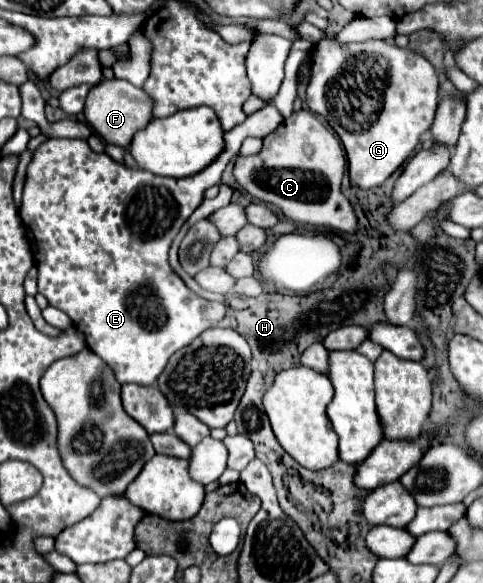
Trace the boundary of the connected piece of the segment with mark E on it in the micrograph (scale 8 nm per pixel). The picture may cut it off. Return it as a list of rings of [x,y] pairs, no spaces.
[[[267,104],[247,116],[243,124],[225,132],[225,148],[215,164],[209,164],[203,172],[187,178],[165,178],[121,166],[111,156],[93,152],[87,140],[51,138],[33,152],[33,160],[27,168],[21,218],[27,228],[38,270],[38,292],[49,300],[51,306],[61,308],[73,320],[73,326],[85,334],[87,346],[105,360],[105,364],[115,372],[119,384],[151,386],[177,350],[191,344],[203,330],[217,326],[225,316],[225,306],[221,302],[203,300],[181,282],[167,262],[167,252],[179,228],[203,200],[205,188],[219,184],[221,172],[239,152],[241,142],[249,136],[263,138],[281,122],[283,116],[277,108]]]

